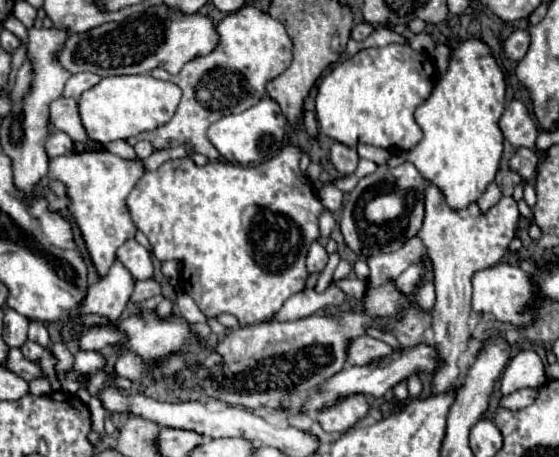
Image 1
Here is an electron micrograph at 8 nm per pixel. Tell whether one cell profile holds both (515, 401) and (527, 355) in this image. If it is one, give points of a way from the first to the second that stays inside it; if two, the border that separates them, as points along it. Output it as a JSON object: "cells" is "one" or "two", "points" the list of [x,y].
{"cells":"two","points":[[502,395],[512,394],[512,392],[524,388],[538,389]]}

